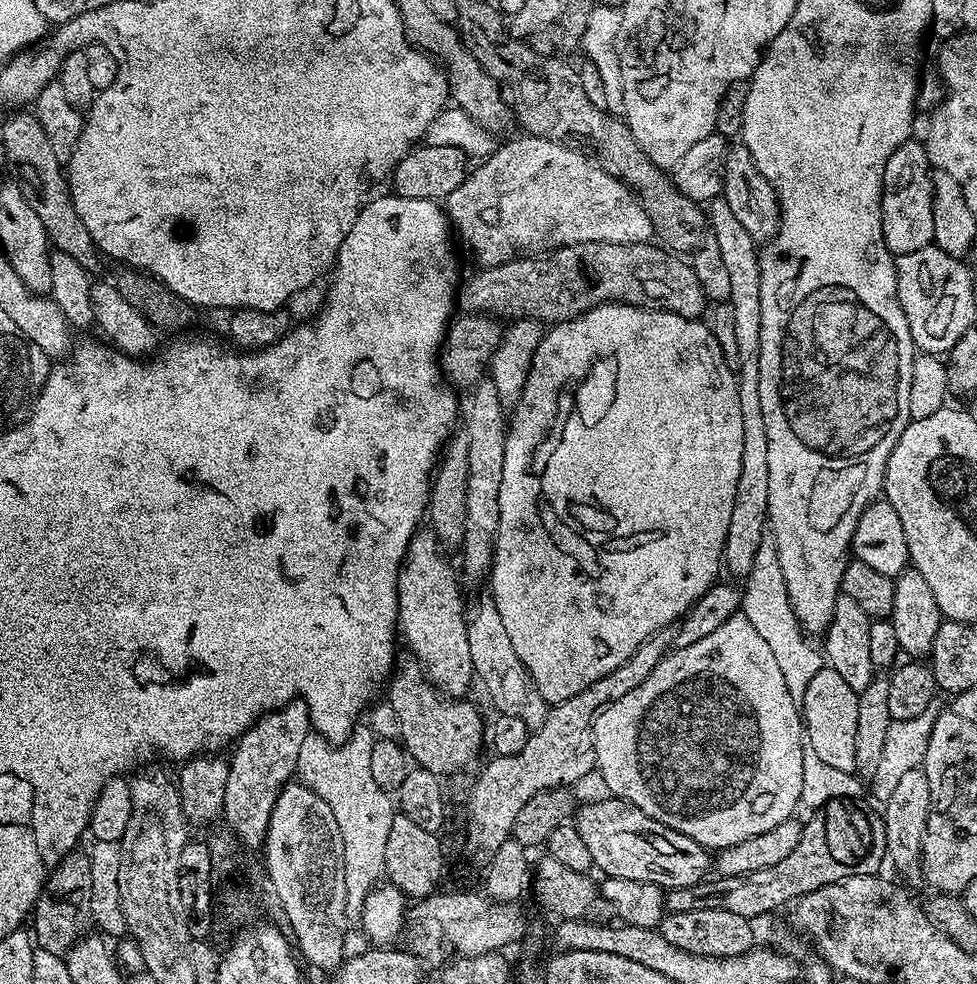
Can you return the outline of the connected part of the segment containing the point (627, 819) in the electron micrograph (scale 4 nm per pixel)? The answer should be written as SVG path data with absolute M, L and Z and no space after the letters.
M609 798L593 804L581 803L578 808L576 817L574 817L576 829L586 841L586 847L590 849L593 865L597 869L601 868L605 877L630 878L639 884L656 884L667 890L682 886L694 886L709 875L709 849L703 848L698 842L694 842L694 838L686 838L686 834L678 834L678 830L670 830L660 820L650 818L650 814L642 814L642 810L626 803L625 800Z

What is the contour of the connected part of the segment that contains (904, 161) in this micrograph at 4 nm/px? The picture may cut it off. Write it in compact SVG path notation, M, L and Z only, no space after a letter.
M910 138L890 156L884 168L884 196L880 200L882 234L893 257L914 254L934 241L934 190L928 151L923 143Z

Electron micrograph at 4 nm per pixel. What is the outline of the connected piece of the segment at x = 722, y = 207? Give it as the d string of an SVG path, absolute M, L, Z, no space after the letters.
M722 196L711 201L708 217L712 237L718 242L720 254L726 265L730 279L728 303L734 310L734 330L737 336L736 356L737 384L739 386L739 406L742 411L742 465L738 474L738 485L734 496L734 507L727 526L722 561L731 579L744 580L754 564L754 557L761 545L768 526L768 506L770 492L770 466L767 463L769 443L766 437L766 422L763 421L762 400L759 397L759 361L761 357L761 268L757 241L750 238L742 222L731 211L730 204Z

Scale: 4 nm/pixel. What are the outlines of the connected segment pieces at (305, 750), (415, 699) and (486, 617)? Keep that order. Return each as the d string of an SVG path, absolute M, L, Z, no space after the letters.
M357 726L347 740L331 744L325 736L313 730L302 741L298 750L296 776L305 784L338 818L338 826L344 839L344 865L346 866L346 898L349 913L356 914L363 909L364 899L373 888L381 883L386 858L386 838L390 838L390 822L394 815L394 800L389 793L374 782L370 771L370 750L374 737L372 729Z
M415 658L397 659L387 681L388 696L386 702L398 714L400 727L399 739L404 751L419 767L428 768L438 777L447 778L451 772L460 772L467 764L472 764L480 756L480 751L486 748L486 720L480 717L480 712L471 704L468 698L445 698L438 689L429 682L424 674L424 668Z
M484 594L484 597L473 608L471 605L467 617L472 671L475 679L479 683L480 680L484 683L484 688L488 691L488 696L492 699L493 706L497 708L495 711L502 716L522 718L522 722L526 722L529 730L535 730L538 726L542 726L542 722L548 717L550 705L548 701L542 698L542 694L538 694L538 686L534 686L534 678L530 678L526 666L522 666L522 660L518 658L518 654L514 654L514 646L510 643L510 637L506 634L506 626L503 625L502 618L498 615L496 604L492 601L491 595Z

